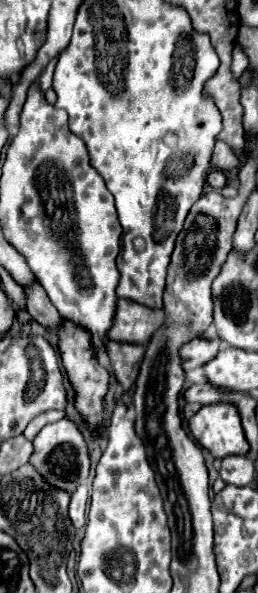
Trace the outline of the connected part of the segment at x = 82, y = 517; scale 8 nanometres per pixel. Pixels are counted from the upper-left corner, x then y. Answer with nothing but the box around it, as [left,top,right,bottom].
[70,487,88,529]

